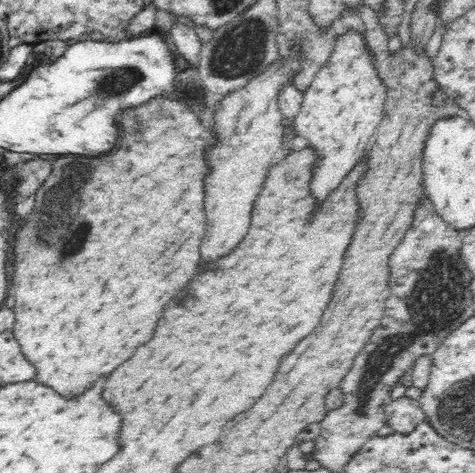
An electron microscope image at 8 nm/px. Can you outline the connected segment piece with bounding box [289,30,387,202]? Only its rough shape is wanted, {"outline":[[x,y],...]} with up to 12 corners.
{"outline":[[363,35],[332,56],[289,121],[324,202],[360,162],[387,90]]}

